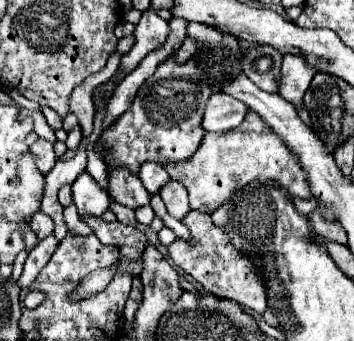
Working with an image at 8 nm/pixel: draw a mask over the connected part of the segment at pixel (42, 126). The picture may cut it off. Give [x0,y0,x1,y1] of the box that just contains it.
[22,106,55,144]

